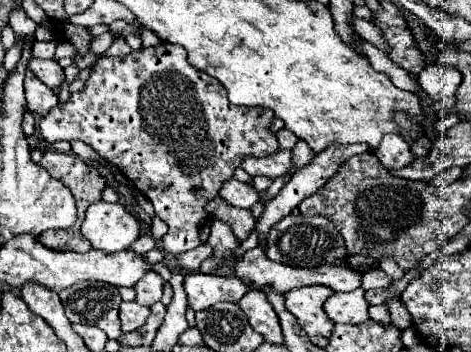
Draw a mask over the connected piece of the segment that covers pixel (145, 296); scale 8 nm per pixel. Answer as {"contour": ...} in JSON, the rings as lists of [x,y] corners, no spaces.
{"contour":[[[148,271],[136,285],[136,303],[138,305],[146,305],[146,307],[152,307],[156,301],[160,301],[162,297],[162,277],[154,271]]]}

